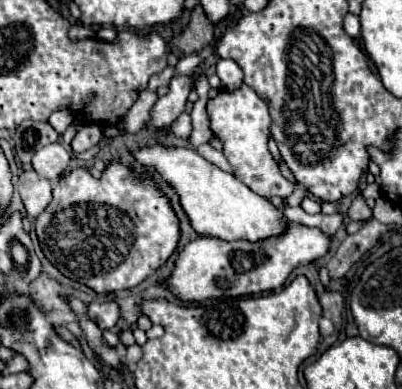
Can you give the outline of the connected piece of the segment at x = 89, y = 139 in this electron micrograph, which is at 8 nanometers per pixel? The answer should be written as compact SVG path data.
M84 126L80 128L80 132L76 134L76 138L72 140L72 150L74 154L80 154L80 152L86 152L90 146L94 146L98 140L100 140L102 132L100 128L96 126Z

